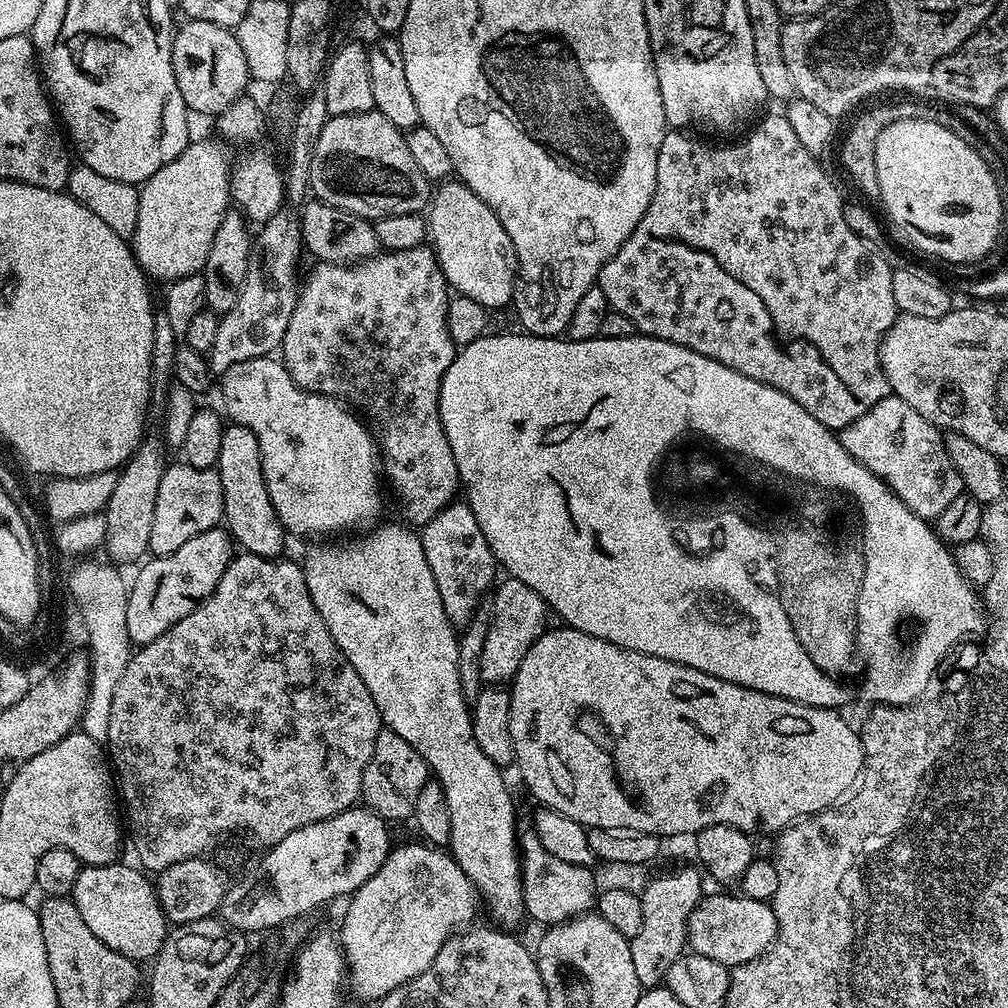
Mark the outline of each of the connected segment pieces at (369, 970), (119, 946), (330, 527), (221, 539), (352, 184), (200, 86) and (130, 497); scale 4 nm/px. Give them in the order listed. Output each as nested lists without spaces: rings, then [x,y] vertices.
[[[427,843],[404,844],[393,847],[384,865],[347,901],[344,921],[340,924],[338,939],[344,951],[346,976],[350,981],[350,992],[360,1000],[379,1001],[387,992],[418,978],[434,962],[438,950],[453,934],[471,925],[476,916],[476,907],[481,907],[482,897],[470,882],[470,878],[458,866],[458,862],[447,851]]]
[[[123,862],[84,866],[70,895],[78,906],[78,914],[82,914],[82,922],[90,926],[94,938],[106,942],[110,950],[137,962],[155,958],[170,931],[169,922],[156,897],[156,885],[147,878],[139,867],[131,868]]]
[[[259,356],[250,358],[246,362],[238,362],[238,366],[230,366],[219,377],[220,396],[224,399],[222,412],[233,424],[241,424],[249,428],[258,438],[260,457],[262,457],[262,470],[266,478],[266,490],[270,494],[270,502],[274,502],[274,510],[278,514],[280,524],[284,527],[285,533],[296,536],[316,536],[312,538],[328,538],[331,532],[348,532],[351,528],[356,530],[368,530],[381,519],[380,516],[380,484],[382,488],[382,457],[376,440],[363,419],[353,414],[341,401],[333,400],[330,396],[319,396],[316,392],[307,392],[300,388],[290,378],[290,374],[284,369],[283,363],[272,356]]]
[[[217,526],[202,534],[194,534],[194,538],[190,538],[190,542],[183,546],[178,546],[174,554],[152,556],[149,564],[141,563],[140,573],[130,580],[126,606],[126,630],[133,645],[143,646],[154,642],[154,638],[166,634],[170,626],[186,618],[186,614],[190,614],[202,601],[210,598],[222,574],[226,574],[226,566],[233,555],[232,537],[223,527]]]
[[[375,110],[362,114],[346,114],[345,116],[329,116],[322,126],[322,134],[318,134],[316,145],[312,147],[310,162],[310,192],[315,199],[324,200],[342,210],[350,210],[364,217],[369,222],[380,220],[390,214],[423,213],[430,203],[434,191],[433,185],[418,170],[418,162],[410,154],[410,146],[404,141],[405,133]]]
[[[185,19],[184,25],[175,29],[172,37],[172,65],[174,66],[174,82],[178,82],[178,90],[182,90],[184,104],[189,113],[201,112],[204,116],[215,118],[225,112],[236,100],[245,95],[250,85],[246,56],[242,54],[242,46],[238,46],[235,31],[222,26],[214,26],[214,22]]]
[[[145,438],[127,464],[119,469],[114,494],[110,494],[110,502],[102,513],[106,522],[106,538],[102,548],[108,551],[107,559],[117,565],[125,566],[136,559],[139,561],[139,556],[148,552],[150,530],[154,527],[154,502],[158,502],[158,482],[162,482],[166,467],[164,452],[166,445],[163,439]]]

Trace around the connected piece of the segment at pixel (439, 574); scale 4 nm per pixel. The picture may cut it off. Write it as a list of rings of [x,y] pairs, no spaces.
[[[453,502],[447,504],[434,518],[430,518],[428,524],[423,525],[419,538],[422,542],[422,550],[426,554],[426,562],[430,562],[430,571],[434,573],[434,582],[438,582],[438,594],[442,594],[442,610],[446,610],[446,618],[453,628],[462,630],[472,621],[477,608],[481,607],[483,600],[480,599],[484,595],[486,595],[485,597],[489,595],[490,589],[497,579],[496,557],[493,556],[490,546],[482,534],[482,526],[478,526],[478,518],[474,518],[467,503]]]

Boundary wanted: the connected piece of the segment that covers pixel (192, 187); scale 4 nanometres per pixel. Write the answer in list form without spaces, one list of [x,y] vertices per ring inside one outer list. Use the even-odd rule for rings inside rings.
[[[193,139],[188,147],[174,158],[174,162],[166,162],[158,174],[151,176],[139,185],[138,214],[134,234],[130,237],[132,255],[140,264],[145,277],[153,281],[171,282],[178,278],[186,278],[203,273],[206,266],[206,254],[210,254],[210,242],[214,242],[214,233],[218,231],[218,222],[230,210],[232,199],[232,169],[228,164],[228,152],[219,139]]]

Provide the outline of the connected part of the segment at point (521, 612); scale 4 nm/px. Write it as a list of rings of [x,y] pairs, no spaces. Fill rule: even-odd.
[[[511,578],[502,580],[495,585],[493,600],[490,600],[492,621],[486,634],[486,647],[482,649],[482,678],[488,686],[507,685],[515,676],[518,666],[522,666],[522,658],[526,658],[526,650],[530,650],[530,646],[534,646],[536,639],[545,632],[544,623],[549,609],[544,599],[534,594],[526,582]]]

